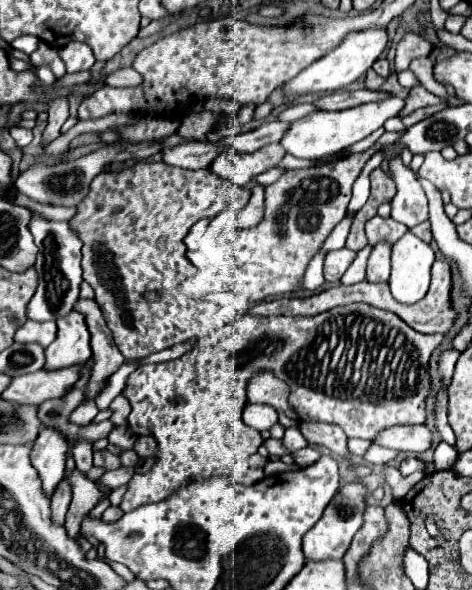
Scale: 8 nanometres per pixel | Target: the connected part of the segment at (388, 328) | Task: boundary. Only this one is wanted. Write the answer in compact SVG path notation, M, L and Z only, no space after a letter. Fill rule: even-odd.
M348 304L348 306L338 306L338 308L332 308L324 314L318 314L318 316L272 316L272 318L266 318L266 316L246 316L246 320L240 320L236 322L234 326L224 326L220 328L218 332L198 340L198 344L186 352L184 356L176 358L176 360L168 360L168 362L160 362L160 364L142 364L140 368L136 368L128 380L126 380L126 388L122 390L122 396L126 396L130 400L130 406L132 406L132 412L130 412L130 430L138 436L148 436L152 434L156 440L158 440L158 462L156 466L146 472L146 474L134 474L132 480L128 482L128 492L124 494L122 502L120 502L120 508L124 512L130 512L134 508L138 508L140 504L150 504L150 502L160 502L164 500L168 494L172 494L176 488L180 488L182 484L186 484L190 478L208 478L208 476L228 476L232 474L234 466L244 466L248 456L254 454L260 444L262 444L262 436L258 434L258 430L252 430L250 426L246 426L242 422L242 408L246 404L246 382L248 378L260 370L260 368L270 368L276 372L276 376L280 380L284 380L288 386L290 386L290 395L288 402L290 408L298 414L300 422L326 422L326 424L336 424L340 426L346 436L352 436L352 438L366 438L366 440L372 440L376 436L376 432L380 432L382 428L390 428L390 426L398 426L398 424L422 424L428 416L426 408L424 408L424 398L430 390L430 376L428 376L428 358L432 354L432 350L442 342L442 334L422 334L422 332L416 332L412 330L402 318L398 318L396 314L392 312L386 312L386 310L378 310L374 306L368 306L368 304ZM318 328L320 328L320 350L316 350L316 338L318 338Z

